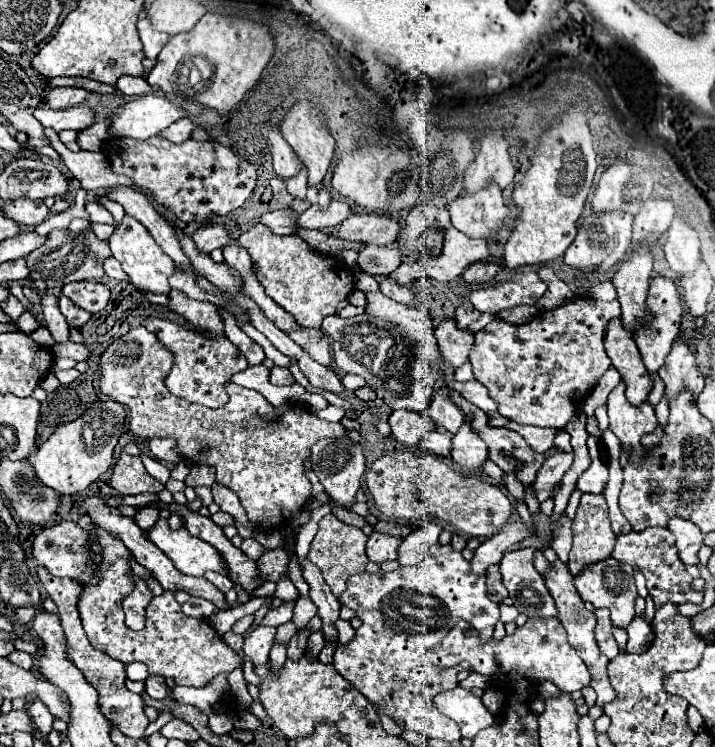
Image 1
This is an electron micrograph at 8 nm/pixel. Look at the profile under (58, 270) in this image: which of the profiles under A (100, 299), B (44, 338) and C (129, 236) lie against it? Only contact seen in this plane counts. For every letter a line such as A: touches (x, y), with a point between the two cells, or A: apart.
A: touches (78, 281)
B: apart
C: touches (109, 247)

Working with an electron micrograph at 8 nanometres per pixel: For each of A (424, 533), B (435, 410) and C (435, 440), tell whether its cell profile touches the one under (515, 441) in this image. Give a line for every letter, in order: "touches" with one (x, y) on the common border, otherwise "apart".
A: apart
B: touches (456, 403)
C: apart

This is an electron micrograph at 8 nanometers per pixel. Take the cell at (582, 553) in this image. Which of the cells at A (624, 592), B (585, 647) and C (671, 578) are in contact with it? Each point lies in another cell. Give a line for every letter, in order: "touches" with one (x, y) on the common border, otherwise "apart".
A: touches (591, 564)
B: touches (569, 570)
C: touches (613, 546)

